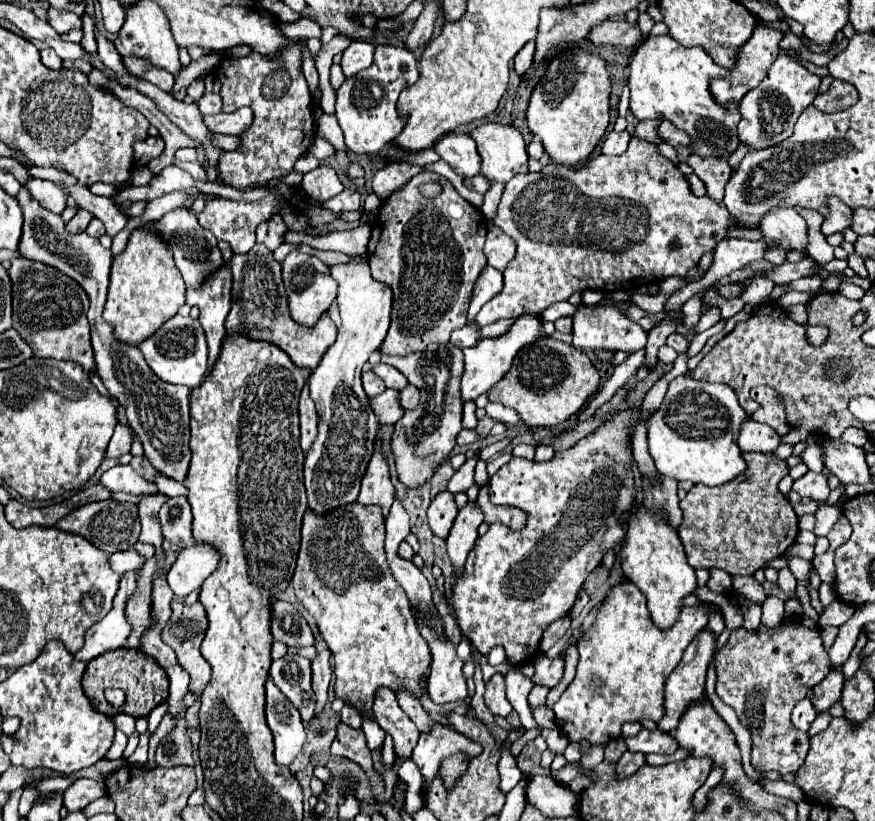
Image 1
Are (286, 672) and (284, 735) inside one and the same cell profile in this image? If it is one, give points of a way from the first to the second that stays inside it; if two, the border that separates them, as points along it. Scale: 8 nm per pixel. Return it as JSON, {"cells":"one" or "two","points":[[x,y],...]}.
{"cells":"two","points":[[270,677],[275,686],[285,694],[291,701],[291,704],[300,712],[301,718],[307,724]]}

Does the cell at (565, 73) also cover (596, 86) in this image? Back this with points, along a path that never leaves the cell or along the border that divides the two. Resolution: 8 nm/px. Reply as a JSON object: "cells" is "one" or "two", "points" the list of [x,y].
{"cells":"one","points":[[581,77]]}

